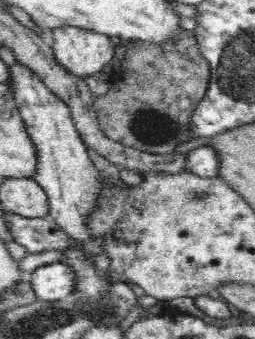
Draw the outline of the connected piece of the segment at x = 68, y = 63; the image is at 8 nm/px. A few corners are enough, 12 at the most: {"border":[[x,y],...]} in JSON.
{"border":[[74,26],[54,28],[56,62],[74,76],[108,68],[110,37]]}

